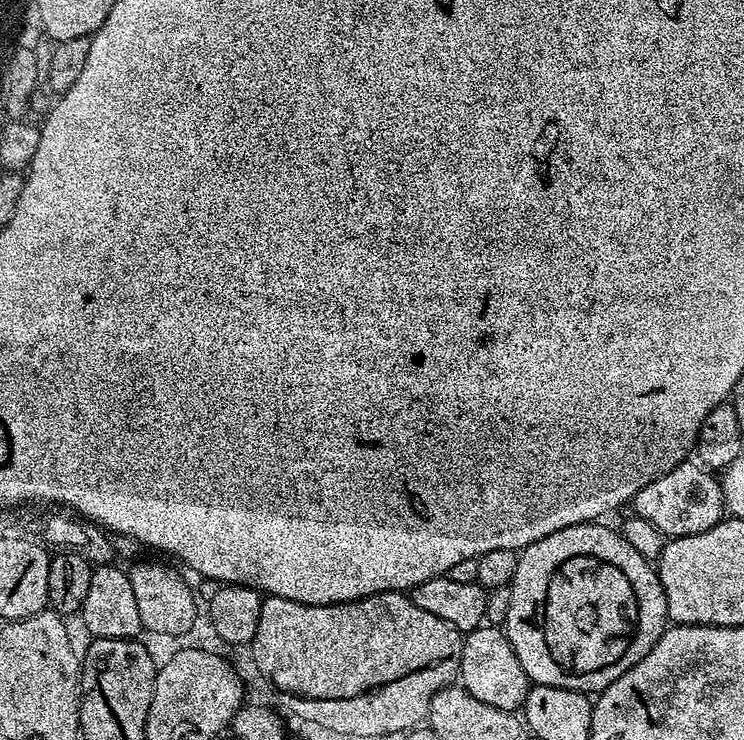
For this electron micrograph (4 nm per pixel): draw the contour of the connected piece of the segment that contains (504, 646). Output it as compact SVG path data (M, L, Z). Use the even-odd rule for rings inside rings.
M481 626L464 636L458 680L478 702L510 713L523 709L530 687L526 670L522 670L522 662L518 662L518 654L514 654L514 646L500 626Z

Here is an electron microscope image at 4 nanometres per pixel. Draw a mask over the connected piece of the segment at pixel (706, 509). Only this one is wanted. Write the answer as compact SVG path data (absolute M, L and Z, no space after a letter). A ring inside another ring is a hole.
M685 462L642 486L635 498L637 514L662 530L665 538L702 534L725 519L726 509L719 479L696 462Z

